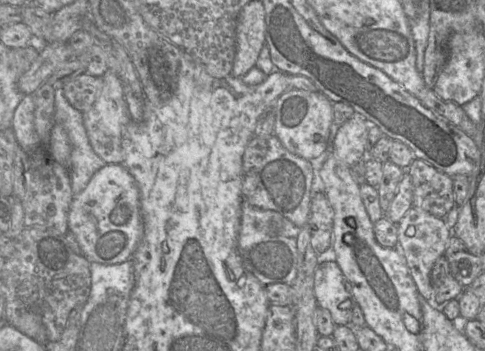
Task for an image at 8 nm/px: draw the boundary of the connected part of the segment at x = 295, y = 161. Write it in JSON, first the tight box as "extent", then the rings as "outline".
{"extent":[242,135,314,228],"outline":[[[276,135],[253,136],[242,157],[242,195],[251,205],[280,213],[301,228],[308,222],[314,170],[310,161],[288,151]]]}

